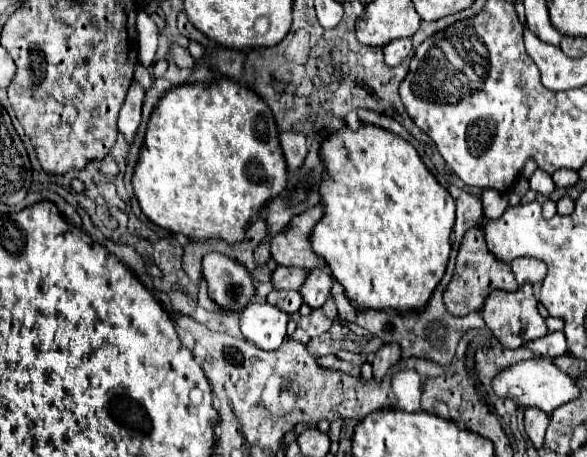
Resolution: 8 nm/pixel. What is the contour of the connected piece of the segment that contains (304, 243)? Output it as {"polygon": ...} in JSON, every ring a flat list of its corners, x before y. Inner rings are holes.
{"polygon":[[315,205,309,211,305,211,305,215,297,215,297,219,293,219,293,223,285,227,285,231,273,237,271,255,277,261,277,265,301,267,307,271,325,265,325,261,321,261,321,257,315,255,309,245,311,229,321,219,321,215,323,215,321,205]]}

